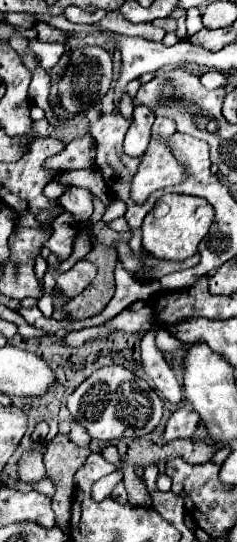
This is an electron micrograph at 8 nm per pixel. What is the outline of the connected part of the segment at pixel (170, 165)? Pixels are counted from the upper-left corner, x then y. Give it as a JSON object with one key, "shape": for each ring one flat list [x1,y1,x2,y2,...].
{"shape":[[157,117,151,131,151,143,141,155,141,163,131,181,131,199,143,205,151,193,171,185,179,185,187,179,187,169,175,157,169,147,169,139,175,133,175,123,165,117]]}

